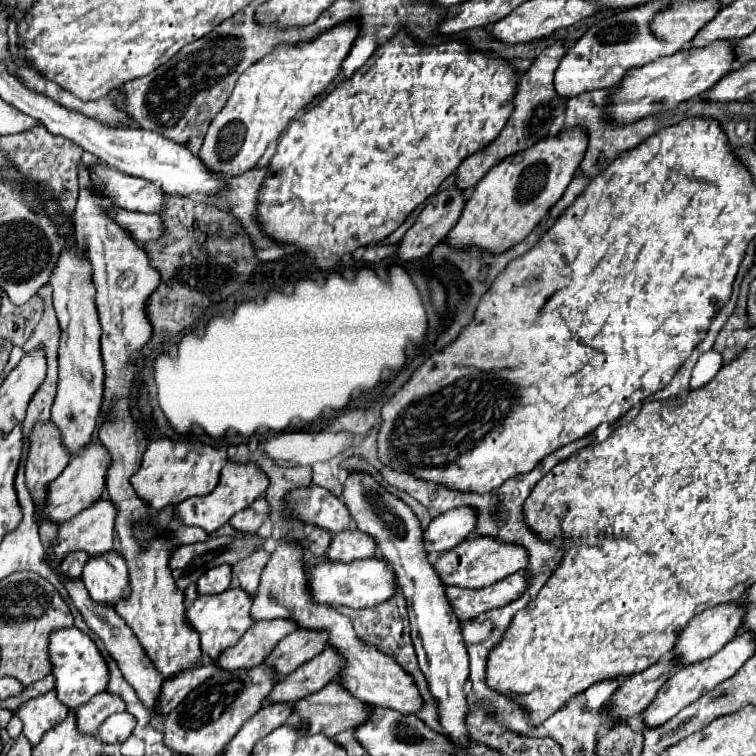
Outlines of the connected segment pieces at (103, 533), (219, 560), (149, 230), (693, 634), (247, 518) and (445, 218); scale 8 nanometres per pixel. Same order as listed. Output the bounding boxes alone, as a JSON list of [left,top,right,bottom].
[[45,500,117,568],[171,534,265,590],[105,208,163,244],[673,602,745,668],[229,498,269,532],[397,186,465,264]]

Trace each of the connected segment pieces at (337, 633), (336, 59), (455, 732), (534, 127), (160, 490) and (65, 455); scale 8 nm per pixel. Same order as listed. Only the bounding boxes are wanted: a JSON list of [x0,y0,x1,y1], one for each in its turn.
[[251,540,421,714],[197,22,359,178],[343,474,471,746],[455,42,567,190],[131,440,227,510],[25,422,71,508]]

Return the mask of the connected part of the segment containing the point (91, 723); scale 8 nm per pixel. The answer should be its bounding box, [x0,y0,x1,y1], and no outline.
[75,692,125,736]

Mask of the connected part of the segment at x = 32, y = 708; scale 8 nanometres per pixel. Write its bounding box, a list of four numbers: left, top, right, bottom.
[17,690,67,746]

